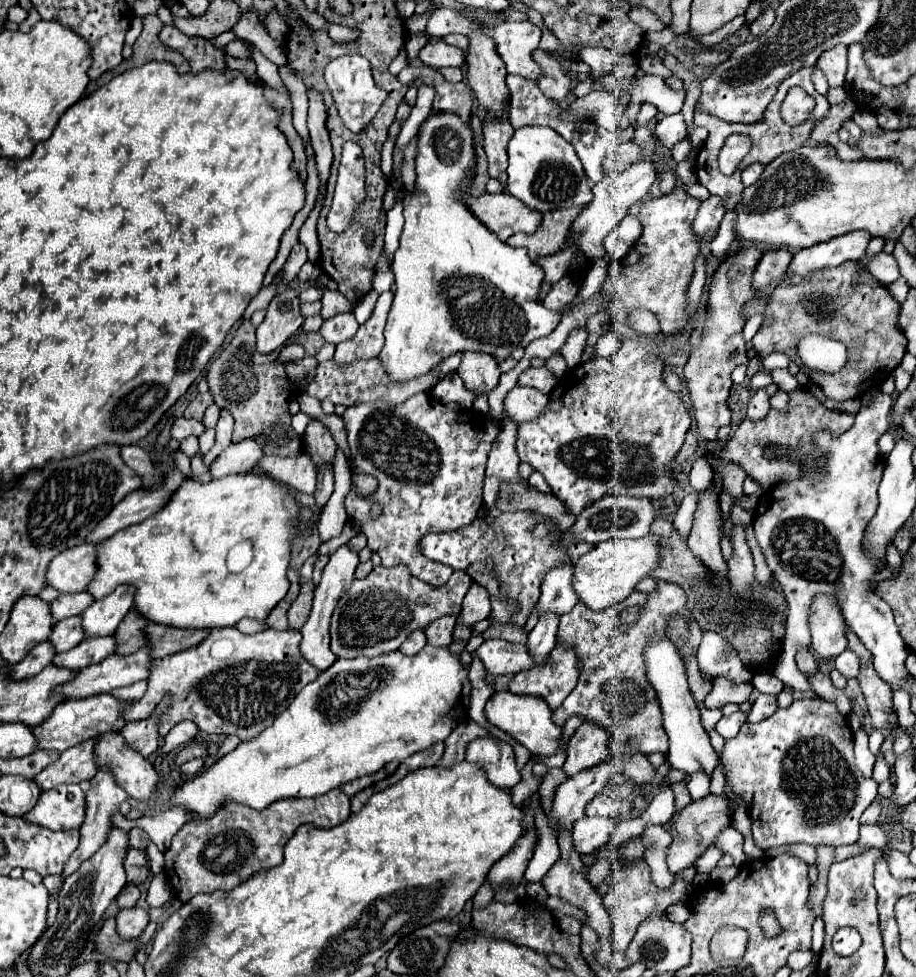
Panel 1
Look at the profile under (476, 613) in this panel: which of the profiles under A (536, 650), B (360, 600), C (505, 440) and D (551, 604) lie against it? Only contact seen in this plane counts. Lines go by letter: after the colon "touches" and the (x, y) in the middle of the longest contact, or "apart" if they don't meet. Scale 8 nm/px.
A: apart
B: touches (463, 598)
C: touches (488, 595)
D: apart

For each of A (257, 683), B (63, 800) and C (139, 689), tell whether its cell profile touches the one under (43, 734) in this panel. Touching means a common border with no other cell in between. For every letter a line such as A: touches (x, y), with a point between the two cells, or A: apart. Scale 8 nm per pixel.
A: touches (123, 713)
B: apart
C: touches (118, 699)

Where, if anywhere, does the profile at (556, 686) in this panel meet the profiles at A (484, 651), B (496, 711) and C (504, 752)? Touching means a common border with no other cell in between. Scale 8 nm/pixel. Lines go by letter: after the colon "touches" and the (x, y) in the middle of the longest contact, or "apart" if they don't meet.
A: touches (524, 670)
B: touches (532, 696)
C: apart

